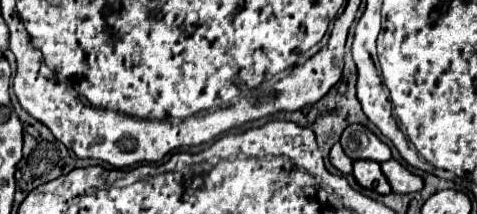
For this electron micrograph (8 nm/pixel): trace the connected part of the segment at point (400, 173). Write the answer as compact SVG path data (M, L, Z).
M395 159L381 163L381 169L383 169L387 181L391 183L393 193L415 193L415 191L421 191L425 185L419 175L413 175Z

